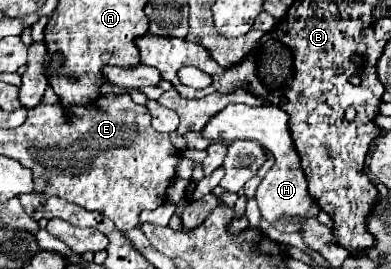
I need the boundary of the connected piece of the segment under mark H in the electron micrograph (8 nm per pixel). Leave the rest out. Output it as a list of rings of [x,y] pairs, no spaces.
[[[229,104],[227,110],[221,110],[215,118],[207,122],[203,128],[203,136],[211,142],[233,142],[241,138],[255,140],[265,148],[271,150],[275,156],[275,166],[269,170],[269,174],[263,178],[261,186],[257,188],[257,202],[259,210],[265,220],[269,220],[275,228],[281,232],[299,232],[299,222],[285,222],[283,216],[299,216],[299,218],[311,218],[319,214],[319,206],[311,202],[311,196],[307,194],[307,178],[301,170],[301,158],[299,152],[293,146],[293,140],[289,136],[287,126],[289,114],[279,110],[277,106],[245,106],[245,104]]]

